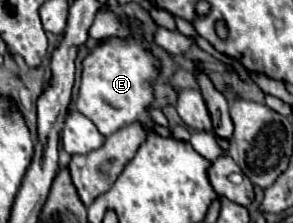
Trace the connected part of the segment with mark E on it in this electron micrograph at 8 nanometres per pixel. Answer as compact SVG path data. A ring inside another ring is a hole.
M106 39L86 59L76 109L86 115L98 131L108 137L134 123L152 103L152 81L158 75L156 59L134 39Z

